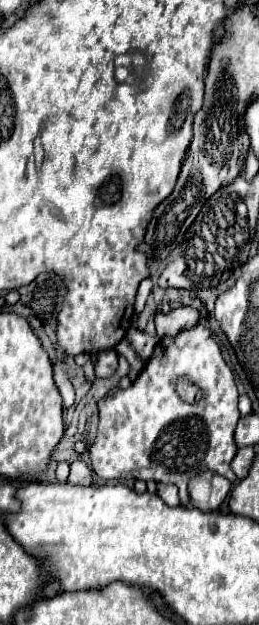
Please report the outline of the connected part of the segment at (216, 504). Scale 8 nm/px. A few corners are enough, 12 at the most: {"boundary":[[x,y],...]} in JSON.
{"boundary":[[213,473],[209,475],[209,501],[201,507],[217,511],[231,491],[231,481]]}

